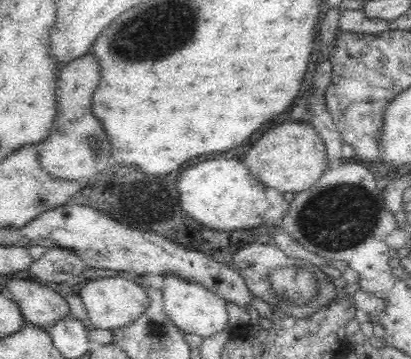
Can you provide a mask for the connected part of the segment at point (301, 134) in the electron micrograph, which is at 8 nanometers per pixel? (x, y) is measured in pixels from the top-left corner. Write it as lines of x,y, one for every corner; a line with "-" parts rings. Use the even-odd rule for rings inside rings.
304,120
284,122
264,132
254,146
246,152
244,164
250,174
262,184
278,192
297,193
312,188
329,166
325,144
310,122

